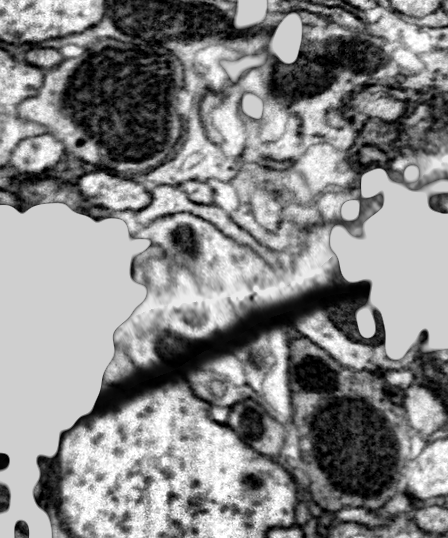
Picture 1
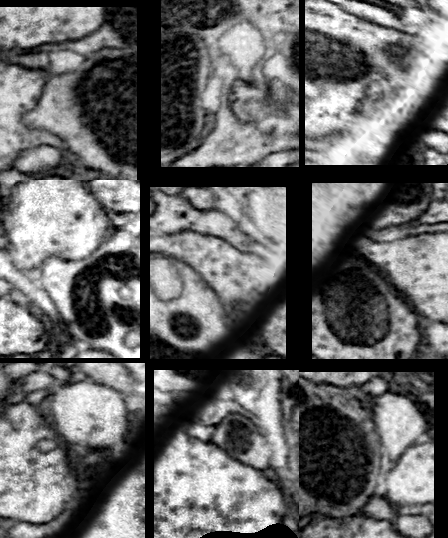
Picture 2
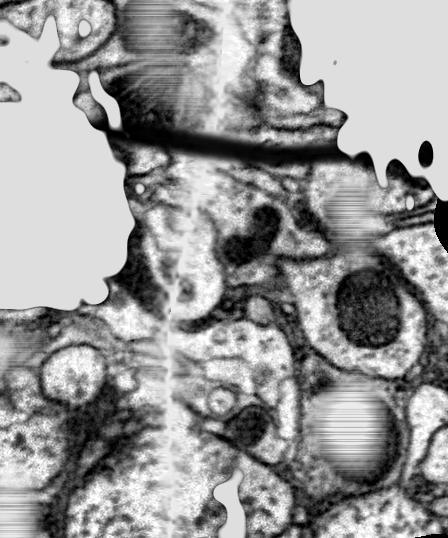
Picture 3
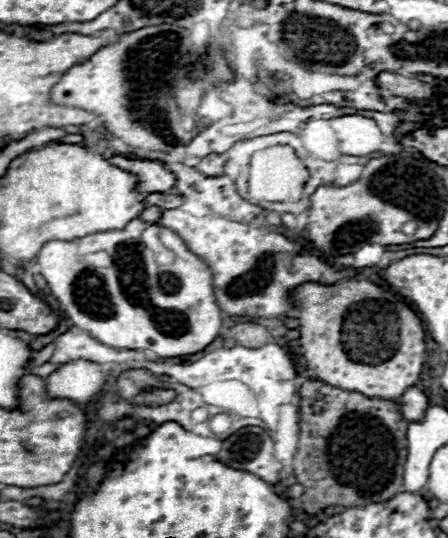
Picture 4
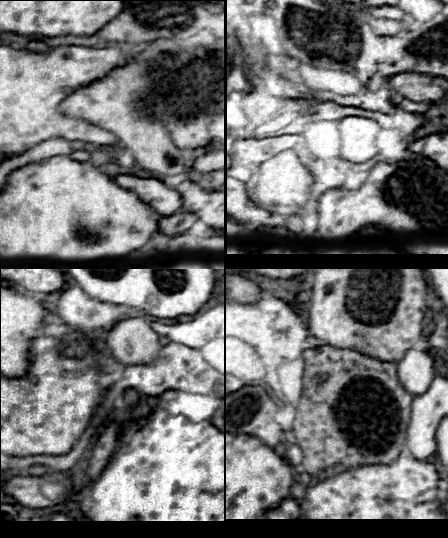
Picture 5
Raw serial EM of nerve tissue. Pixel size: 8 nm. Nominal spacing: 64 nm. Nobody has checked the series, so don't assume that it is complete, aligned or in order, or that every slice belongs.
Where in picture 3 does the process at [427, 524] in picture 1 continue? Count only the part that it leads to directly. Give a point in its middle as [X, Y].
[444, 508]

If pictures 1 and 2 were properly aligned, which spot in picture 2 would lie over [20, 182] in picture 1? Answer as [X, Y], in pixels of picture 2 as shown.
[24, 184]

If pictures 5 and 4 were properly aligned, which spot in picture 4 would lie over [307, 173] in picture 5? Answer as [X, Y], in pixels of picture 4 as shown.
[303, 167]

